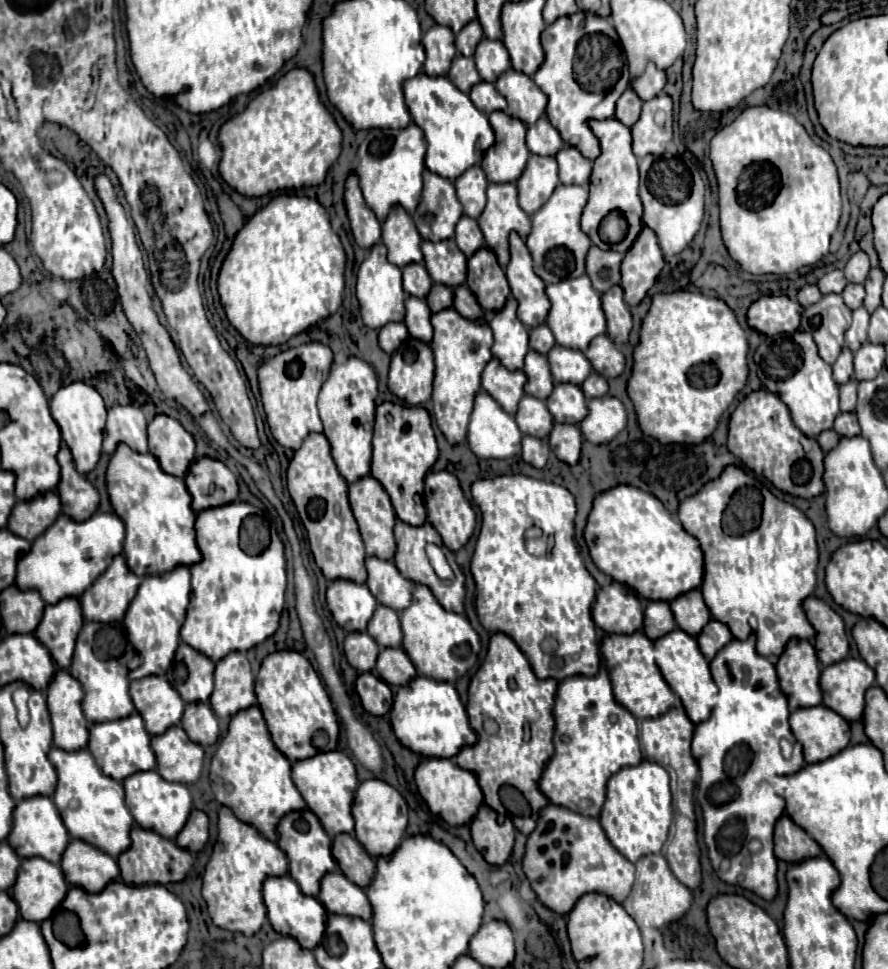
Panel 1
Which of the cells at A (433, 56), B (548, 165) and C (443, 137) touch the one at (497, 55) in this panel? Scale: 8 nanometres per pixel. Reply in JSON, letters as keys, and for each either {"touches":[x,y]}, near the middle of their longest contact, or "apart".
{"A":"apart","B":"apart","C":"apart"}

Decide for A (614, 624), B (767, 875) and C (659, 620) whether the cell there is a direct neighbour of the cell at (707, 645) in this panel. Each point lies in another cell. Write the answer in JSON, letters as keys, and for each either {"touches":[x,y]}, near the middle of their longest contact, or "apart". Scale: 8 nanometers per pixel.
{"A":"apart","B":{"touches":[719,650]},"C":"apart"}

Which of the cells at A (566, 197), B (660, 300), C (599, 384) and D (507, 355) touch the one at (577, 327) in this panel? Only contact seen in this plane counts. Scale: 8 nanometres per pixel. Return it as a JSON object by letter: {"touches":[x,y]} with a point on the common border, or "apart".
{"A":{"touches":[565,279]},"B":"apart","C":"apart","D":"apart"}

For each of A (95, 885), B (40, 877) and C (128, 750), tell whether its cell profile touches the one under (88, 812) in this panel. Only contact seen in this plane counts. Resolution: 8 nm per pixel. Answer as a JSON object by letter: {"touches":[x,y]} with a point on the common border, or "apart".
{"A":{"touches":[95,847]},"B":"apart","C":{"touches":[100,768]}}

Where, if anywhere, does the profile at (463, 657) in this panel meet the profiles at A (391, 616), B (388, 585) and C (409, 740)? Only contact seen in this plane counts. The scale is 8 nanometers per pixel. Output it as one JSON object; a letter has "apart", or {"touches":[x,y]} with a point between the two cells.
{"A":{"touches":[401,628]},"B":{"touches":[411,599]},"C":{"touches":[435,679]}}

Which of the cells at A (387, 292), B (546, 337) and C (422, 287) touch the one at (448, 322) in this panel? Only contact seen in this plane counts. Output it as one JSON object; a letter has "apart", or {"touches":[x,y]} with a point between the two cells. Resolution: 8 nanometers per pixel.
{"A":"apart","B":"apart","C":"apart"}

